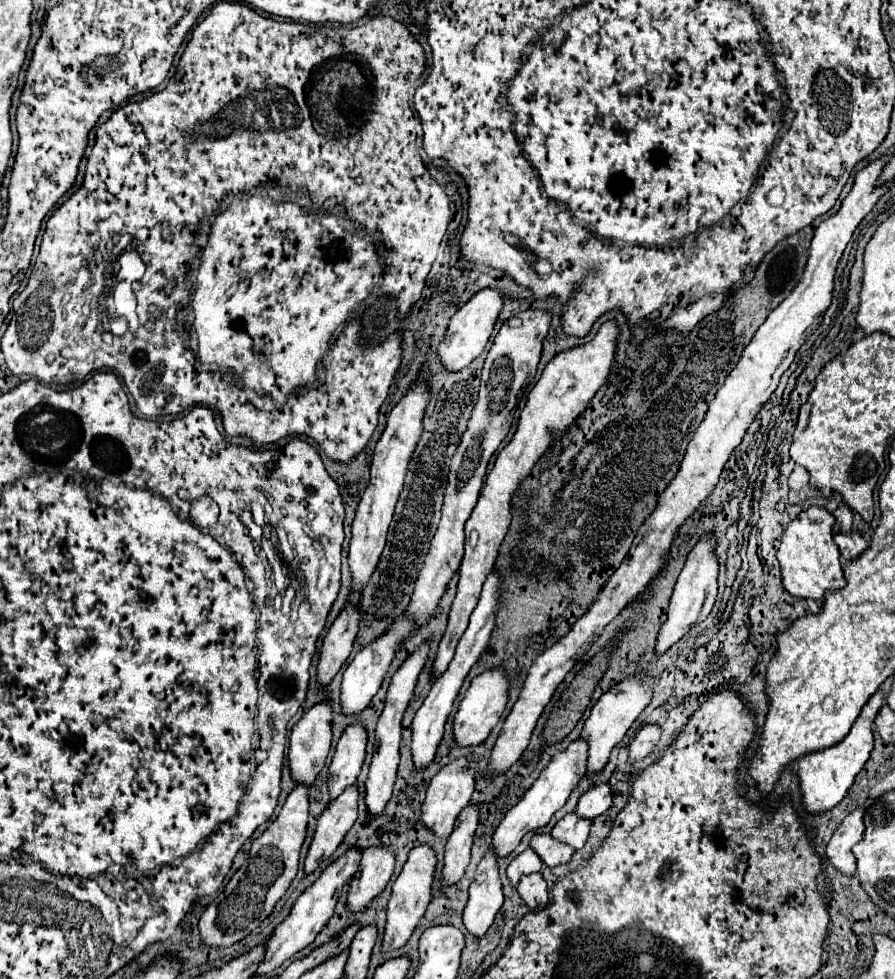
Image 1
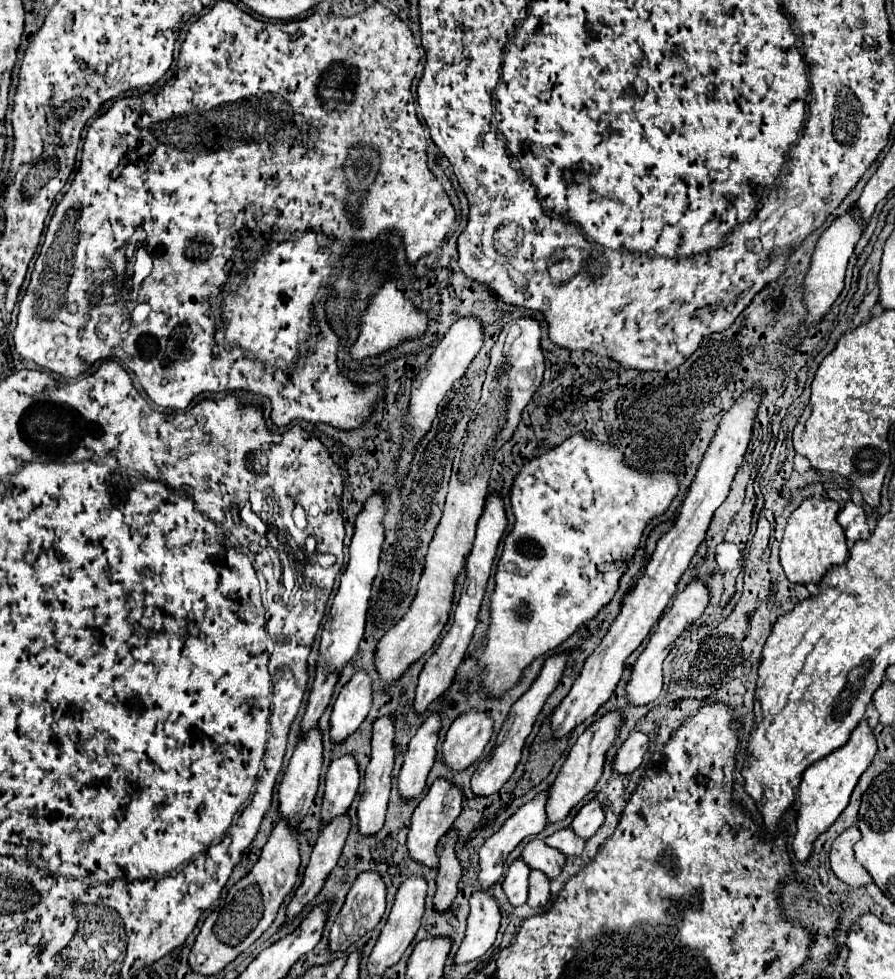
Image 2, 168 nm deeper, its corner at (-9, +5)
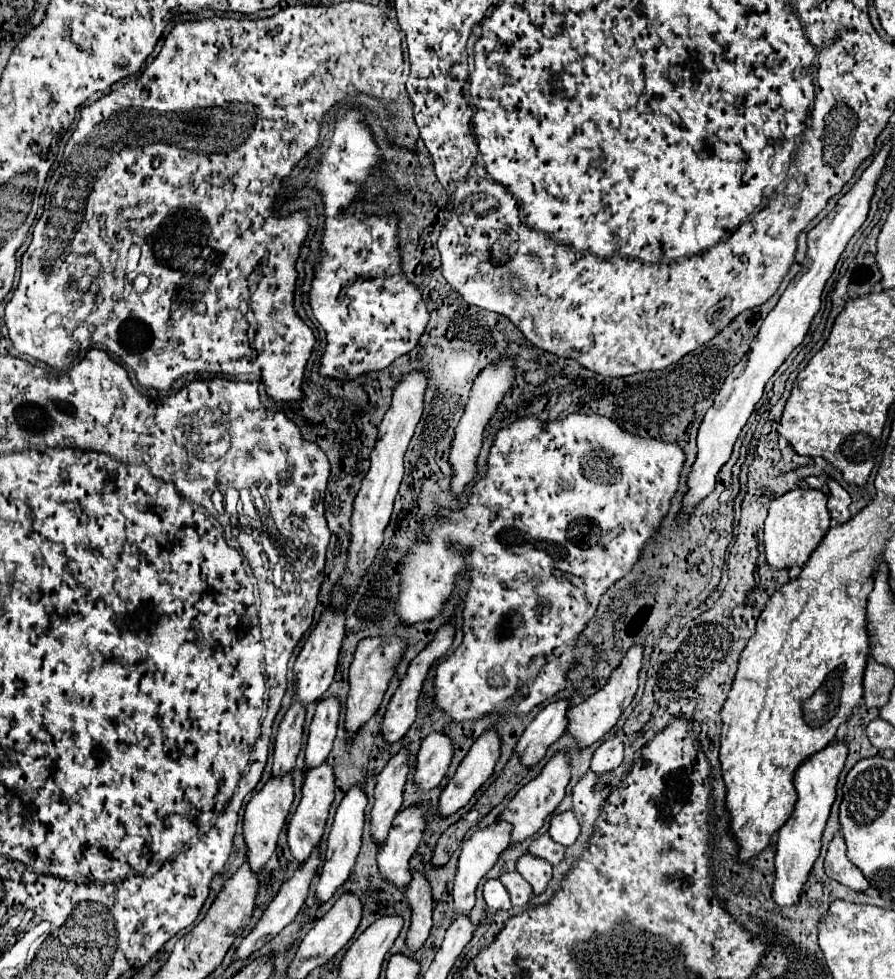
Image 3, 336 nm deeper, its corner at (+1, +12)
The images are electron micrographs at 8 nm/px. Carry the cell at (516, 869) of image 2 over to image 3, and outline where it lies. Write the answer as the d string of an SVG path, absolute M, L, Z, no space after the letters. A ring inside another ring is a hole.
M489 879L485 883L485 889L483 889L483 897L485 897L485 903L493 909L493 911L507 911L511 909L511 901L509 901L509 891L507 887L501 883L501 879Z

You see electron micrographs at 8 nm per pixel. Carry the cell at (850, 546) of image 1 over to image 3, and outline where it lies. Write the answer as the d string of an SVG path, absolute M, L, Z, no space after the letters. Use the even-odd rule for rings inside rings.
M829 481L829 489L831 489L831 495L829 495L829 503L827 503L827 509L831 513L831 517L837 521L837 523L847 523L853 515L849 511L849 505L851 505L851 495L837 483L837 481Z

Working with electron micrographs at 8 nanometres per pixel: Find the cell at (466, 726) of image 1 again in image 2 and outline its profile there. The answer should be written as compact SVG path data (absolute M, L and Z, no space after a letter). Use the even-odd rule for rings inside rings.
M471 710L459 716L447 730L445 742L441 746L443 764L453 772L469 768L483 754L491 732L493 720L487 712L477 714L475 710Z

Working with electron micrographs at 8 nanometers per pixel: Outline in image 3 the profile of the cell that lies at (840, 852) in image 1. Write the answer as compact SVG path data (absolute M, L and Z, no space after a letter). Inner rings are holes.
M837 833L833 837L833 841L829 843L829 849L825 855L825 873L831 879L835 879L841 885L847 885L855 891L865 891L869 887L869 883L861 875L861 871L857 871L857 867L853 867L853 863L849 863L849 859L845 855L845 843L843 843L841 833Z

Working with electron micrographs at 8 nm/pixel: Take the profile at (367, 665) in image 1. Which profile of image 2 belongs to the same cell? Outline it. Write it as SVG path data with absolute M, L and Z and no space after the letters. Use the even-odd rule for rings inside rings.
M361 670L339 692L329 718L331 742L341 744L365 720L371 708L371 678Z

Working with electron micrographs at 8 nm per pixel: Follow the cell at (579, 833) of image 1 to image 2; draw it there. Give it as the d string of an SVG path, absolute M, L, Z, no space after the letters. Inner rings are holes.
M571 828L559 830L553 836L545 838L545 844L551 846L551 848L555 848L555 850L559 850L565 856L579 856L583 852L583 848L585 848L585 840L579 838L579 836L575 836Z

